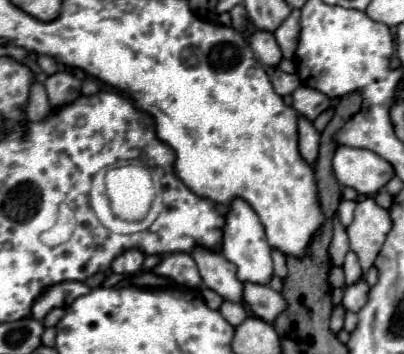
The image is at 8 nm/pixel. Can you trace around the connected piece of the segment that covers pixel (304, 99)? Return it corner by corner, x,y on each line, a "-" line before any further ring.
300,85
294,93
292,93
292,99
294,99
294,109
298,113
302,113
304,117
308,117
310,121
314,121
322,111
326,111
330,105
332,105
332,99
328,99
324,93
312,89
312,87
304,87

